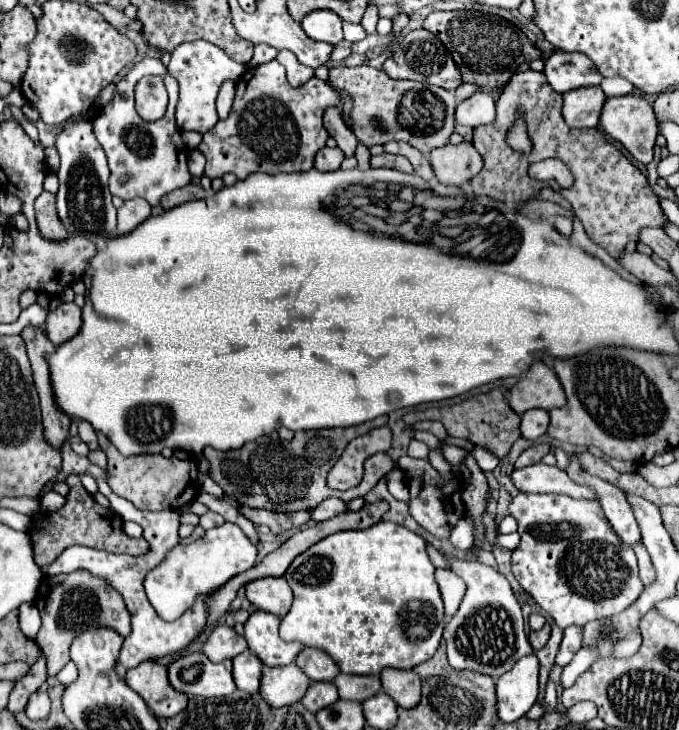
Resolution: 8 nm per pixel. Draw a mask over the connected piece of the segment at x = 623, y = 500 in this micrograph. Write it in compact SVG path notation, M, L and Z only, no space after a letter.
M571 455L569 457L569 467L567 467L567 475L577 481L579 485L587 485L589 489L593 489L593 493L597 495L603 511L605 511L605 517L609 519L611 527L615 529L615 533L627 543L627 545L633 545L635 541L641 539L639 535L639 527L637 527L637 521L635 521L635 515L631 513L631 505L627 503L627 497L625 497L625 491L621 491L619 487L607 483L607 481L601 481L599 477L591 477L587 475L577 459Z

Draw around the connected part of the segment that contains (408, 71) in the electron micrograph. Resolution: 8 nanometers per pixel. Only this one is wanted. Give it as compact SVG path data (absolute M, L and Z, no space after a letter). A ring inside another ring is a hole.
M415 29L411 33L407 33L405 39L393 51L393 55L385 61L383 69L389 77L395 77L395 79L415 79L415 81L429 83L429 85L439 85L439 87L451 89L451 91L457 89L463 83L461 73L455 67L455 61L451 57L451 53L443 47L439 37L435 37L427 29Z

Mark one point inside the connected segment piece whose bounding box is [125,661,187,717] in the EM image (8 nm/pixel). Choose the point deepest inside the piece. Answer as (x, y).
(149, 679)

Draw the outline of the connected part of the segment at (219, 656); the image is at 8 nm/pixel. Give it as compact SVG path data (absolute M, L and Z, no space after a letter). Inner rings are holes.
M217 625L209 639L203 645L203 653L213 661L221 663L225 659L233 659L235 655L247 651L247 641L243 635L235 633L229 625Z

